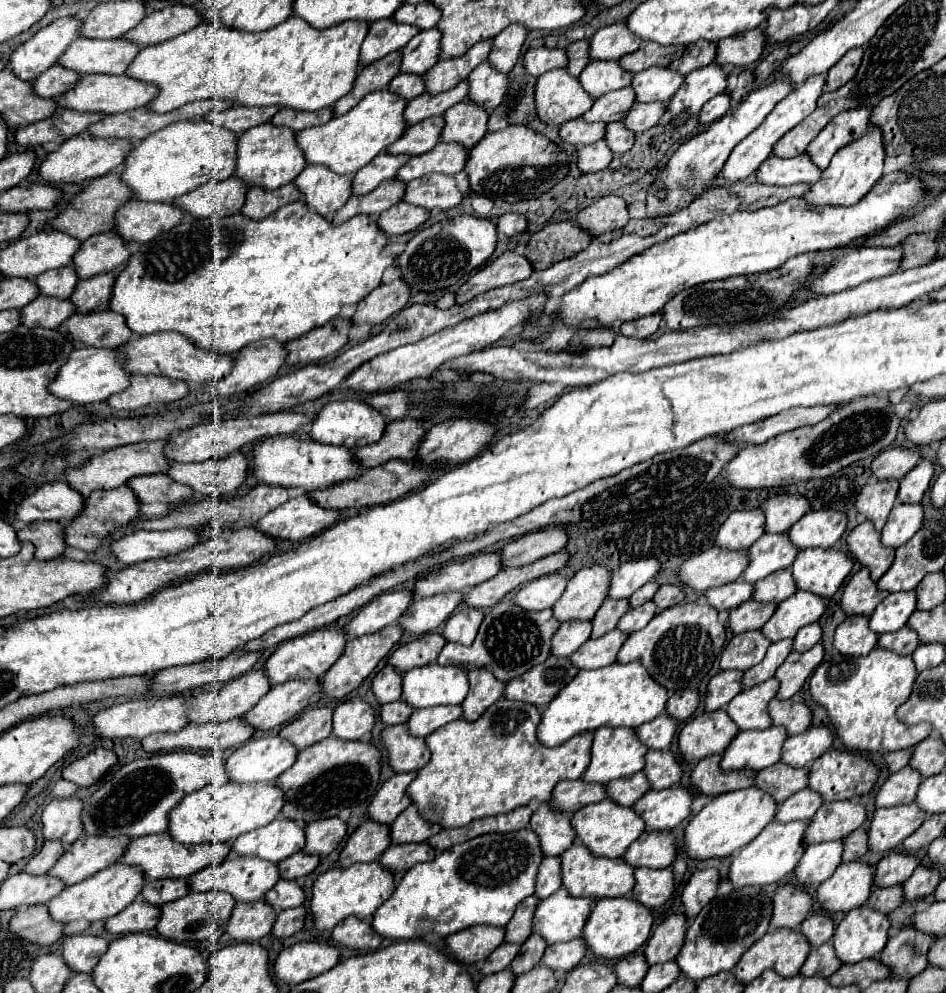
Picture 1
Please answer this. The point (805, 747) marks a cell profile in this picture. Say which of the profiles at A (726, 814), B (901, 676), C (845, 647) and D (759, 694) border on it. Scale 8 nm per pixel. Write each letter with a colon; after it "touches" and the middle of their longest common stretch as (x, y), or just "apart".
A: apart
B: touches (832, 732)
C: apart
D: apart

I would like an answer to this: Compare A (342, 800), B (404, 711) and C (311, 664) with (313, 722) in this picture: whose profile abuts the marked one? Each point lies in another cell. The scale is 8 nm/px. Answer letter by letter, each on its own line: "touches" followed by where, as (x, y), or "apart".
A: touches (315, 743)
B: apart
C: apart

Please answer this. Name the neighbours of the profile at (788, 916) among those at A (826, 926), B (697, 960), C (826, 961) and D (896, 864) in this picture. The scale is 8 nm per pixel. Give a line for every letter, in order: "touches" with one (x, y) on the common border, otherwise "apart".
A: touches (801, 921)
B: touches (772, 909)
C: apart
D: apart

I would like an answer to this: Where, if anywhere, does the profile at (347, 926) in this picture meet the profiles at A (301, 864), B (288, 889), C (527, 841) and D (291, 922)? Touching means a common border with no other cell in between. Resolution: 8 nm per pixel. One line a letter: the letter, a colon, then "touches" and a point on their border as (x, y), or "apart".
A: apart
B: apart
C: touches (374, 930)
D: apart

